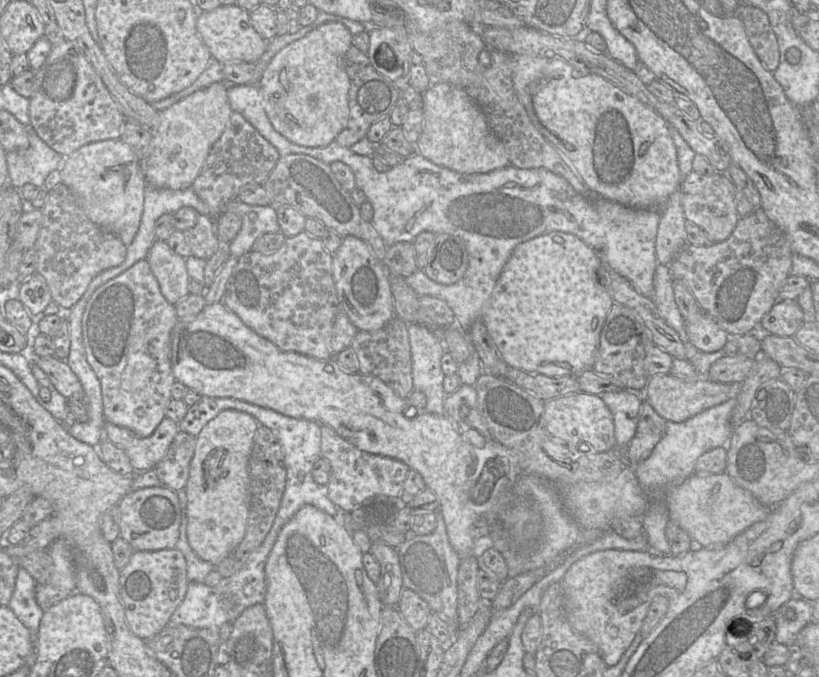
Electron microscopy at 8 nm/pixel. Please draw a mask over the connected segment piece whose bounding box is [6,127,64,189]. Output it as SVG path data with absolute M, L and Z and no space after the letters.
M31 127L29 143L24 151L6 152L8 184L16 189L27 183L43 188L46 177L64 162L64 156L42 141Z

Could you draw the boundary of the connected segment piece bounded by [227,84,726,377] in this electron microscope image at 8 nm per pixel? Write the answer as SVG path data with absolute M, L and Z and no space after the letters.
M228 85L227 95L232 111L239 112L281 156L306 154L328 165L334 161L348 165L354 174L356 187L364 192L366 200L372 206L371 223L387 247L397 242L412 242L423 231L452 234L464 241L468 253L468 268L458 282L452 285L439 284L431 280L421 269L406 277L405 282L419 296L432 296L445 301L454 313L455 325L465 334L475 321L482 319L486 302L513 250L521 243L539 235L563 231L582 239L598 254L603 255L612 269L626 278L638 293L654 300L661 317L678 333L684 343L686 360L699 375L707 377L711 365L726 355L723 349L712 353L703 352L688 340L686 321L675 301L669 266L657 263L656 239L661 218L660 210L631 208L598 195L585 196L578 193L564 178L548 170L520 169L511 164L488 173L462 174L438 166L420 154L413 153L398 165L390 167L385 172L379 172L373 167L372 157L356 154L336 141L324 147L306 147L286 139L270 123L263 108L258 85Z

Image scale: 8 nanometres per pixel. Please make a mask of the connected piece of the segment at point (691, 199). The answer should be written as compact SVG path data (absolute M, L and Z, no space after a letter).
M692 170L683 177L681 190L685 219L701 227L711 243L726 240L740 219L734 199L736 188L724 172L717 171L711 175L703 175Z

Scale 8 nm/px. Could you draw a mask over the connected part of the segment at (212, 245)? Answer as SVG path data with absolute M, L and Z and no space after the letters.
M198 215L196 224L183 231L192 255L207 260L217 249L215 218Z

